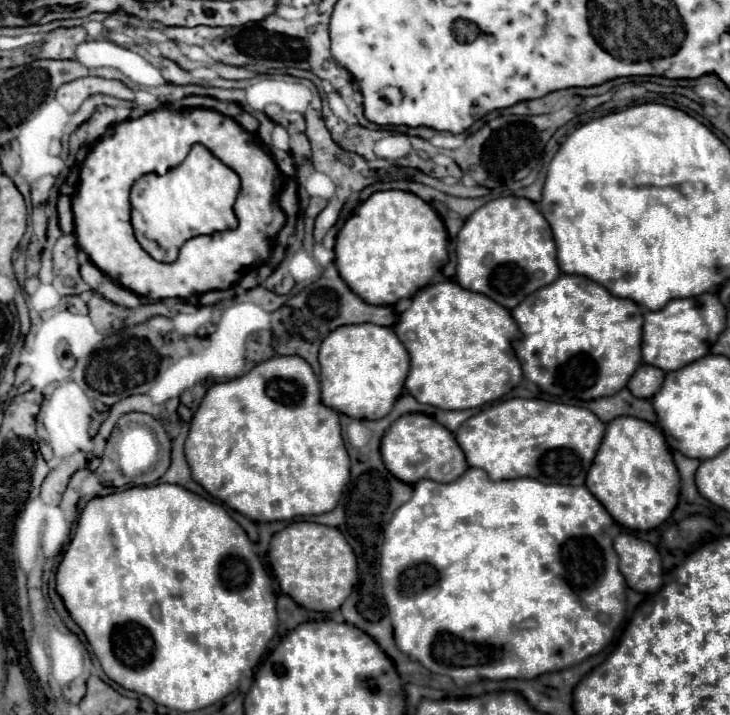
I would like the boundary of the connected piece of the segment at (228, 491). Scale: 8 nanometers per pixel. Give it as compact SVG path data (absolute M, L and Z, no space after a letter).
M273 356L261 364L257 364L253 370L249 370L247 374L243 374L241 378L233 378L229 382L217 382L213 384L205 398L199 404L199 410L195 412L193 420L191 420L191 428L189 428L189 436L185 440L185 458L189 462L191 468L191 476L193 480L205 488L205 492L209 492L213 498L221 500L223 504L227 504L229 508L241 512L243 516L251 518L253 522L275 522L275 520L291 520L295 516L315 516L315 514L325 514L331 512L335 508L335 504L339 502L343 488L349 480L349 454L341 436L341 422L339 422L339 414L333 408L327 408L321 402L321 390L319 390L319 380L313 372L313 368L301 358L301 356Z

